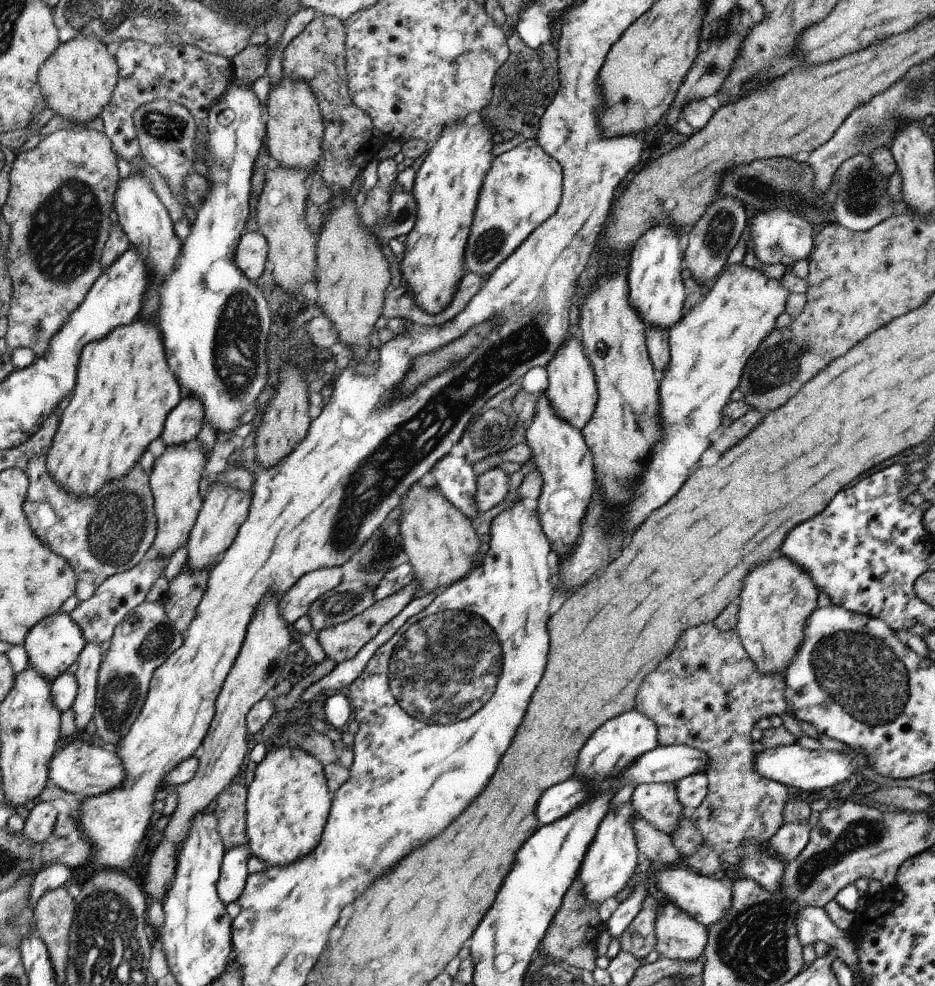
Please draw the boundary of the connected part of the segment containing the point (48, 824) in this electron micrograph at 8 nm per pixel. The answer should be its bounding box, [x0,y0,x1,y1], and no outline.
[23,802,58,844]

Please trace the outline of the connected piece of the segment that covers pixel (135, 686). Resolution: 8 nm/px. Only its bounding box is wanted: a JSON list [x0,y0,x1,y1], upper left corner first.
[94,601,182,749]

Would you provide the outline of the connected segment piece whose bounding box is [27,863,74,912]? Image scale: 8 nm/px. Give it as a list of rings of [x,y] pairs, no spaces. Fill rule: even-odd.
[[[57,863],[52,864],[50,867],[41,869],[40,872],[33,878],[28,895],[27,895],[27,908],[32,909],[39,903],[40,898],[45,893],[52,892],[53,889],[64,887],[64,884],[72,877],[72,872],[67,865]]]

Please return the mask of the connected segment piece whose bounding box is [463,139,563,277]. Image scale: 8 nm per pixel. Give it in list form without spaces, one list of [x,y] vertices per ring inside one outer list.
[[[525,140],[509,152],[500,154],[492,169],[484,178],[478,198],[474,221],[465,247],[463,270],[480,277],[490,275],[504,260],[507,260],[532,232],[552,217],[561,202],[563,169],[537,144],[536,140]]]

